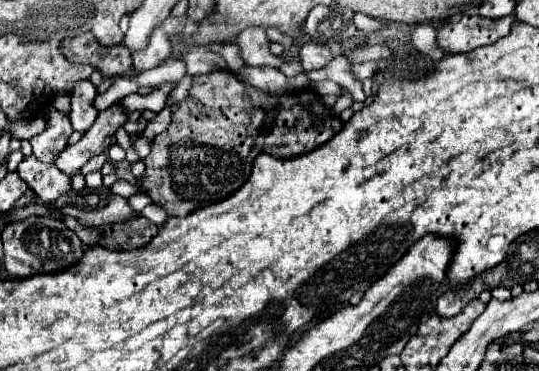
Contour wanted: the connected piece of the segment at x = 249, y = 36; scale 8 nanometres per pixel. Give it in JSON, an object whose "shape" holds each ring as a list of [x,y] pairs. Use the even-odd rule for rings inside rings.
{"shape":[[[246,27],[234,41],[234,45],[240,49],[240,57],[246,65],[268,65],[278,67],[284,59],[276,57],[268,49],[268,37],[264,27]]]}

